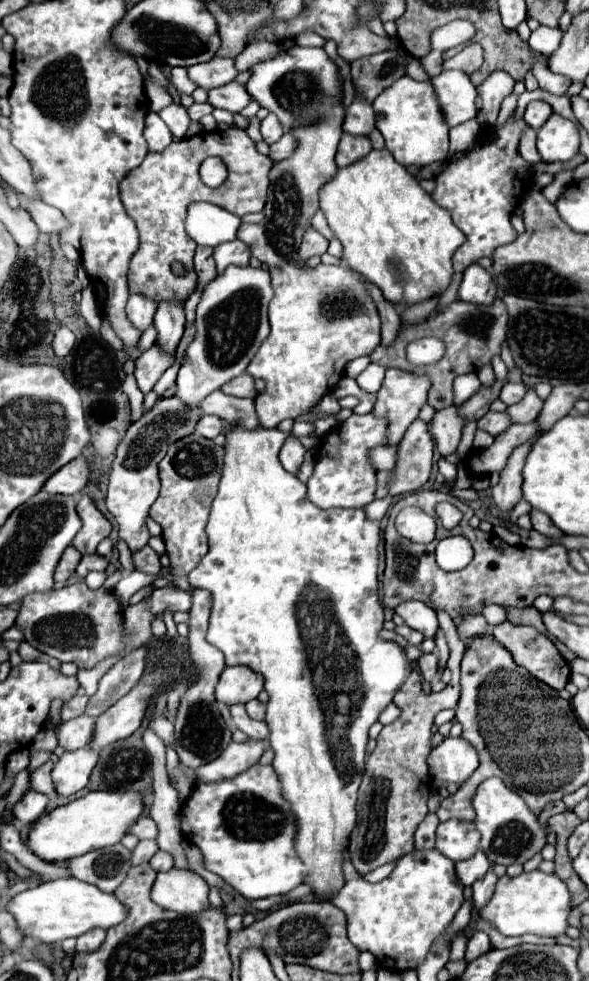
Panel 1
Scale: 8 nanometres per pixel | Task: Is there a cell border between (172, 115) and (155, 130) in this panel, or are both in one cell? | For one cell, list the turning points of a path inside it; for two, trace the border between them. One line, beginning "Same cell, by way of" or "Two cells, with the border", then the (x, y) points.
Two cells, with the border (158, 113), (158, 116), (162, 118), (162, 120), (166, 123), (166, 126), (168, 126), (168, 128), (172, 131), (174, 140)

